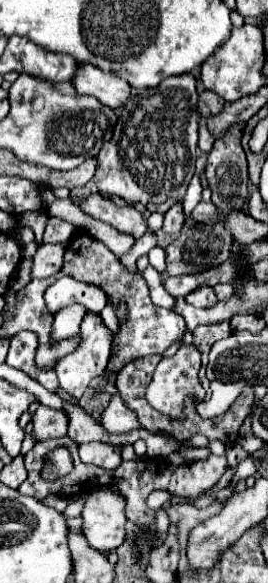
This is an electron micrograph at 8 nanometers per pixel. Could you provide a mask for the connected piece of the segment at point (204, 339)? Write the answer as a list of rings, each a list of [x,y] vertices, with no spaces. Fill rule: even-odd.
[[[223,321],[223,323],[215,323],[215,325],[201,325],[193,331],[193,345],[199,349],[201,353],[201,368],[199,372],[199,379],[202,387],[206,391],[205,400],[208,400],[211,396],[210,381],[206,377],[206,367],[208,365],[209,352],[215,341],[223,339],[223,337],[229,337],[231,329],[229,329],[229,321]]]

